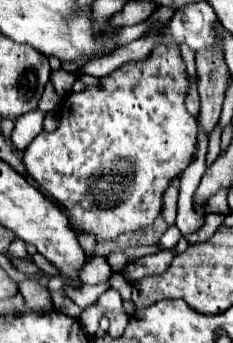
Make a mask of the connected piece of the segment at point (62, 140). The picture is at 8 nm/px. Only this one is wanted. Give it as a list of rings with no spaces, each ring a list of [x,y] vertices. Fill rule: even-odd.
[[[155,47],[150,57],[146,59],[146,63],[124,63],[122,67],[118,67],[114,73],[106,75],[100,79],[98,87],[86,87],[80,93],[68,93],[62,101],[62,113],[60,113],[60,125],[56,131],[46,133],[42,131],[24,151],[24,165],[28,169],[28,175],[44,189],[44,193],[48,193],[48,197],[52,197],[54,201],[58,201],[60,205],[66,207],[70,225],[74,229],[82,229],[82,231],[90,231],[100,239],[114,239],[124,231],[134,231],[140,227],[150,225],[158,213],[162,211],[162,195],[166,191],[166,187],[170,185],[170,181],[174,177],[180,177],[182,171],[188,167],[194,151],[196,151],[196,135],[198,135],[198,121],[196,117],[192,117],[186,107],[184,107],[184,97],[188,91],[188,79],[186,79],[186,67],[180,59],[180,51],[176,51],[176,47]]]

